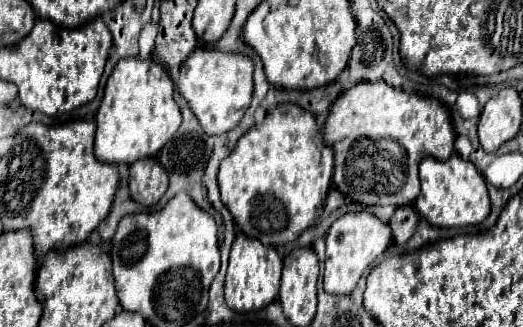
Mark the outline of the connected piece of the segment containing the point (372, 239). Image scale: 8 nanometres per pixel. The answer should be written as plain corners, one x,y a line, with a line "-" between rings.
346,213
338,217
326,235
326,261
324,261
324,291
332,295
350,293
360,275
368,265
372,265
392,243
392,229
388,223
382,223
374,213

